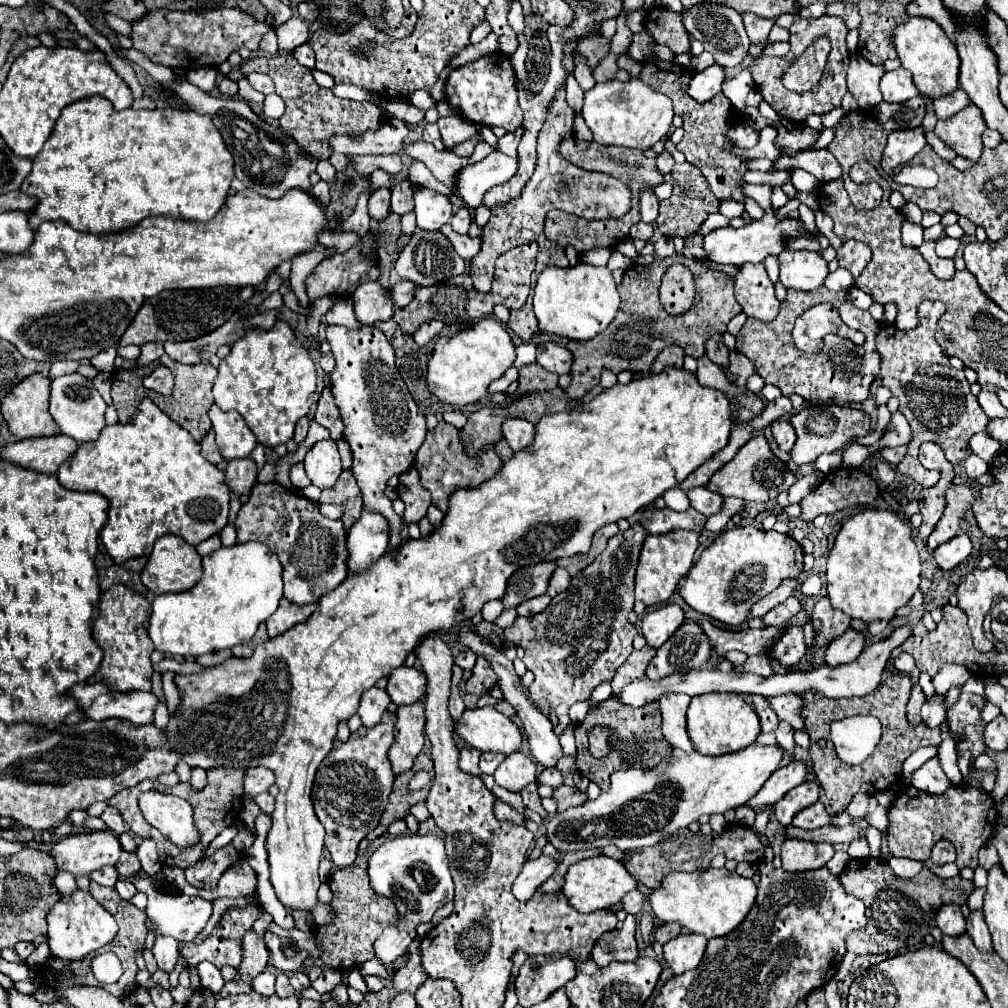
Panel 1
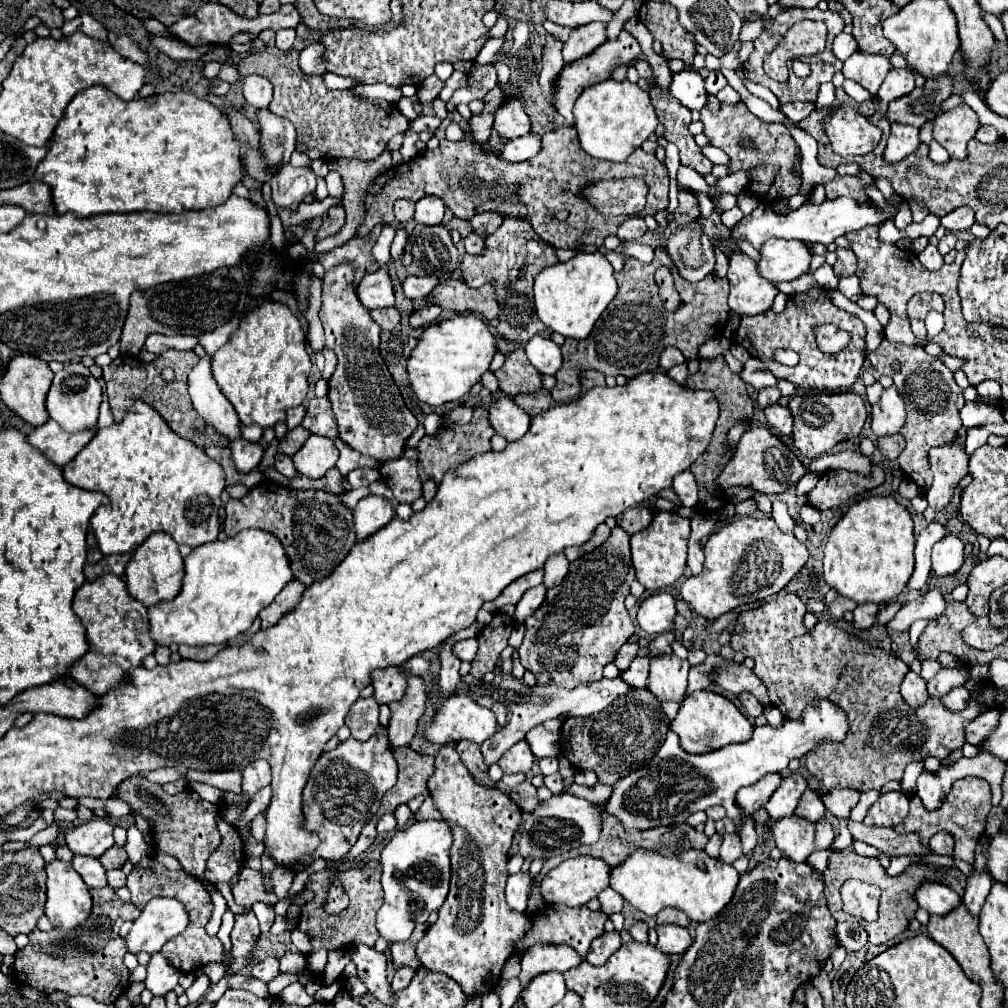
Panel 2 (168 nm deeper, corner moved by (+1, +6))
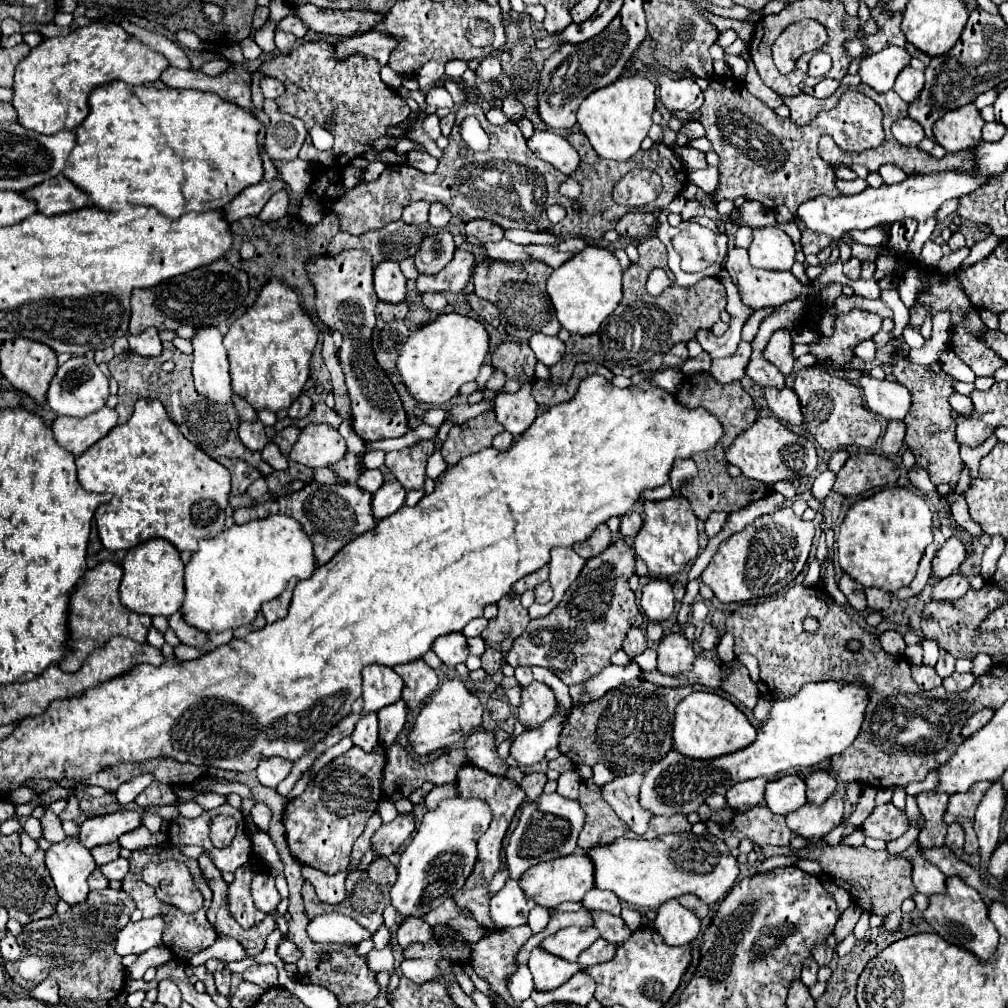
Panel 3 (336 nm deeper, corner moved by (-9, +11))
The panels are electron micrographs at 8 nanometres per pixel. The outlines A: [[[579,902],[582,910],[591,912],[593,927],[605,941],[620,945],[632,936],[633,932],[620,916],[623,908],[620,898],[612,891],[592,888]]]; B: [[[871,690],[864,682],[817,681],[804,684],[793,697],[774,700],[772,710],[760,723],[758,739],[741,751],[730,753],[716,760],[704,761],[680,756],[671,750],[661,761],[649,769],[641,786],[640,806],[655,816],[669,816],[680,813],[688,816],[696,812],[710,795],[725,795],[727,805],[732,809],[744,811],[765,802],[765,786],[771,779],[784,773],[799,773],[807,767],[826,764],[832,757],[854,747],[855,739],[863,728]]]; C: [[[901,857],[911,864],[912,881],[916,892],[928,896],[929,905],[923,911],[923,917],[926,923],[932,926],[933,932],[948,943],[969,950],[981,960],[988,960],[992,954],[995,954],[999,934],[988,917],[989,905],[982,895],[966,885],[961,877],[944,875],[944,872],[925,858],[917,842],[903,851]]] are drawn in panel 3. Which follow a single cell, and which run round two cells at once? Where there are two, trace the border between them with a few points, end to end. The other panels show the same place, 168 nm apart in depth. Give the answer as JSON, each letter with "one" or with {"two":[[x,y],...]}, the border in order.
{"A":{"two":[[591,912],[606,911],[619,916]]},"B":{"two":[[768,780],[764,776],[740,780],[725,794]]},"C":{"two":[[947,876],[944,889],[941,892],[928,896]]}}

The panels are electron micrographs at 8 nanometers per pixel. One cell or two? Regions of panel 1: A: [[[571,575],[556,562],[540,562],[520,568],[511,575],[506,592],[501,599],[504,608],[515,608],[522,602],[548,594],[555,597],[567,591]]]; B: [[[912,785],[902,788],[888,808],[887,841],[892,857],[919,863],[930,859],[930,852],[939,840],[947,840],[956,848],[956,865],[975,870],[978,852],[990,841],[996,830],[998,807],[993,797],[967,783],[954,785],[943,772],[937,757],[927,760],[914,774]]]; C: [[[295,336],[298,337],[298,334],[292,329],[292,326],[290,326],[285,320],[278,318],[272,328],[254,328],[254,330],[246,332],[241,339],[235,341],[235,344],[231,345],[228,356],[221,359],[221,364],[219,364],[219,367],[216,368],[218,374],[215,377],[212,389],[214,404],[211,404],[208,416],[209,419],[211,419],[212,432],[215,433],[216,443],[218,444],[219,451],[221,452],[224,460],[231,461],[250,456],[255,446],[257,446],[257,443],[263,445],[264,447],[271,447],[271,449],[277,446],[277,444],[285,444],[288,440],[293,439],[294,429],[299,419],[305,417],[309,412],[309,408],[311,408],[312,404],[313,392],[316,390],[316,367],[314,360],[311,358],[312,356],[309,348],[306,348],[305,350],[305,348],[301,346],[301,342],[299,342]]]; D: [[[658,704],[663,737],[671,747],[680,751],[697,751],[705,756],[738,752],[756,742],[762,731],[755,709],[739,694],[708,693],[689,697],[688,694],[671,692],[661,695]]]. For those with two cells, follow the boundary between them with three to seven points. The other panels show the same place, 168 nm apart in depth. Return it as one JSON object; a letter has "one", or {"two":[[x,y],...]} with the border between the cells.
{"A":{"two":[[557,566],[550,574],[546,592]]},"B":{"two":[[954,785],[951,785],[939,795],[928,794],[920,788],[912,786]]},"C":{"two":[[214,404],[224,411],[235,410],[257,442]]},"D":{"two":[[691,697],[685,712],[686,733],[695,750]]}}

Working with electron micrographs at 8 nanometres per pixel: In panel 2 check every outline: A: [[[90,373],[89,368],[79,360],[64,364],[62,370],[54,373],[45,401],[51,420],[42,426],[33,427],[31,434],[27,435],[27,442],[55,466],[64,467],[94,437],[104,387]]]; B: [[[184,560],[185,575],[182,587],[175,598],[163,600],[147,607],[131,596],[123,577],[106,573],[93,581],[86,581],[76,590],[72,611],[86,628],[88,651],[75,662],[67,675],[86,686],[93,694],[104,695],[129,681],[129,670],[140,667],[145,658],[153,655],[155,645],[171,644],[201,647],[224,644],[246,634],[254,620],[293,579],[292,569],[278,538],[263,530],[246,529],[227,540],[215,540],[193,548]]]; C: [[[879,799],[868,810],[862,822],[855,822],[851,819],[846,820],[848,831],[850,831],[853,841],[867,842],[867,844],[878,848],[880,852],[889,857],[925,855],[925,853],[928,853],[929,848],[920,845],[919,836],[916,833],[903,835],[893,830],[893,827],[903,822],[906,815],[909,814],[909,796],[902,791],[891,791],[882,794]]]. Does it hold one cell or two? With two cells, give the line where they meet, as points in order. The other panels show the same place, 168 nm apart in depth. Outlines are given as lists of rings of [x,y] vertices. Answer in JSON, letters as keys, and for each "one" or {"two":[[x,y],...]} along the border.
{"A":{"two":[[51,419],[67,431],[75,432],[94,429]]},"B":{"two":[[147,607],[148,633],[155,644]]},"C":{"two":[[862,822],[867,825],[892,827]]}}

